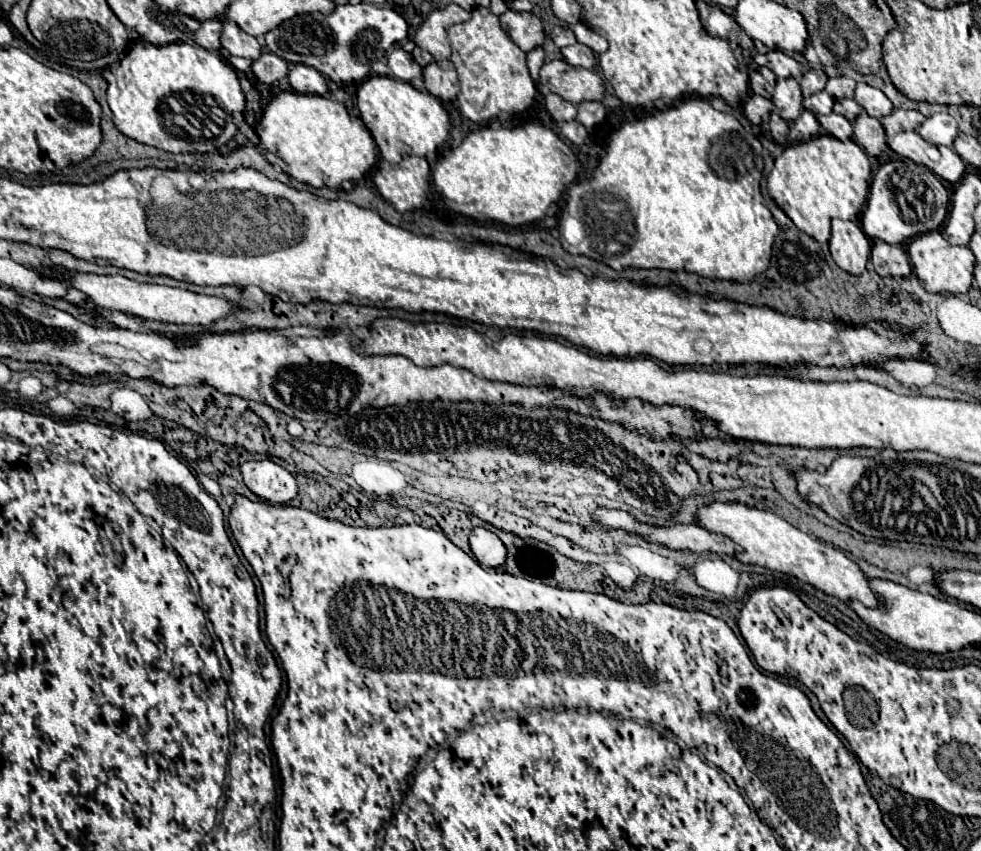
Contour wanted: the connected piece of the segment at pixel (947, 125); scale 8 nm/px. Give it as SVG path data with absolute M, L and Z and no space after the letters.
M937 113L925 119L925 123L919 127L919 135L933 145L945 145L951 147L957 137L957 121L949 113Z

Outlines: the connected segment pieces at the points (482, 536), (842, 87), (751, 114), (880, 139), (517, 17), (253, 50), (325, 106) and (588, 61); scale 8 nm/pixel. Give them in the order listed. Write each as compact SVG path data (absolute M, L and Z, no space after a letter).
M475 527L471 531L471 537L469 537L469 545L471 545L471 551L475 555L475 559L485 565L485 567L499 567L505 563L505 547L501 543L501 539L491 533L489 529L483 529L483 527Z
M831 77L825 85L825 91L835 97L835 99L845 99L845 97L853 97L855 91L855 81L849 77Z
M751 95L751 99L749 99L749 101L745 103L745 107L743 107L745 117L747 117L751 123L755 123L755 125L761 125L763 121L767 121L773 109L775 109L775 107L773 107L771 99L765 99L765 97L761 97L761 95Z
M863 111L863 113L855 119L853 129L855 129L853 139L855 139L855 143L857 143L859 147L863 147L869 155L879 155L879 153L881 153L881 149L885 147L885 131L883 131L883 125L881 125L877 119L869 117L869 115Z
M507 9L501 17L501 27L507 31L511 41L521 49L521 51L531 51L539 45L543 45L545 33L541 21L533 13L515 13Z
M223 21L221 47L225 51L229 51L231 55L239 55L239 57L247 57L247 59L257 59L263 53L263 49L257 43L257 39L251 37L251 35L247 35L247 33L243 33L231 21Z
M283 91L276 95L269 107L262 114L261 123L256 132L261 139L263 133L263 147L277 157L279 167L293 179L307 183L311 187L331 187L337 189L341 181L357 182L364 178L377 162L377 145L365 127L359 113L358 121L353 121L345 104L341 101L325 98L317 94L304 94L295 91Z
M581 43L563 47L561 55L573 67L585 67L585 69L593 69L595 67L595 55L593 55L593 51L589 47L581 45Z

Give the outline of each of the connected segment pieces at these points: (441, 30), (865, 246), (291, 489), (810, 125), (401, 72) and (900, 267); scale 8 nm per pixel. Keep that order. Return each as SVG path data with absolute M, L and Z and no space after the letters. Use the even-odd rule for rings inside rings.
M447 5L445 9L433 11L427 21L419 27L415 35L415 43L429 51L437 61L449 60L451 46L447 38L447 29L455 23L455 5Z
M833 219L829 249L831 257L841 269L853 275L861 275L871 253L871 241L857 223Z
M271 459L263 461L247 461L241 465L245 485L261 499L269 503L289 503L297 497L297 481L295 477L283 469L281 465L273 463Z
M803 111L799 115L799 119L795 119L791 123L791 129L789 129L789 139L799 143L799 141L809 141L811 137L815 137L819 133L819 121L815 119L815 115L811 111Z
M403 49L391 51L389 57L387 57L387 65L389 65L393 77L397 77L401 81L411 81L411 79L421 77L419 63L413 59L411 53L407 53Z
M885 241L873 243L871 263L881 277L909 277L911 275L911 263L909 255L901 245L889 245Z

